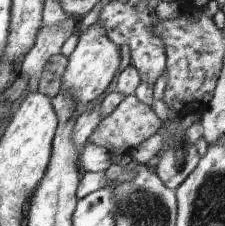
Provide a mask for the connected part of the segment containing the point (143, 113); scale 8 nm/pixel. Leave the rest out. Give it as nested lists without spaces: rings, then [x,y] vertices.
[[[130,94],[108,117],[101,119],[88,141],[92,140],[94,145],[107,150],[107,146],[112,146],[132,155],[133,149],[156,134],[160,126],[161,119],[153,108],[140,101],[135,94]]]

